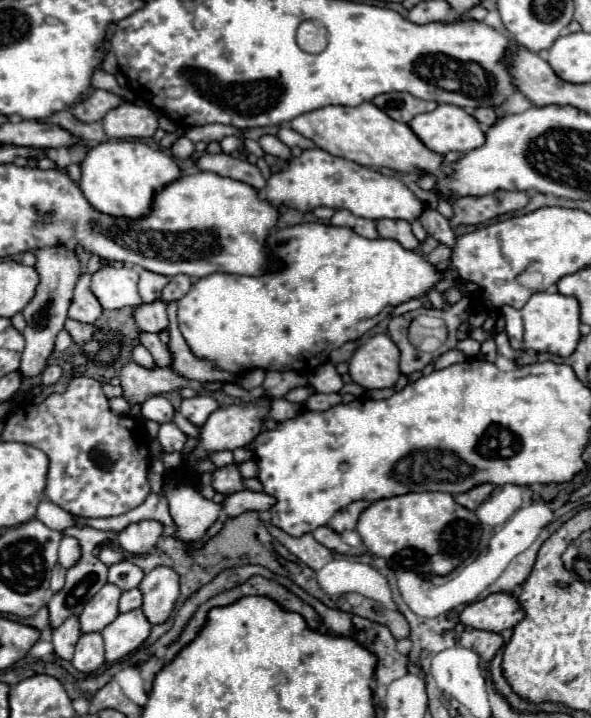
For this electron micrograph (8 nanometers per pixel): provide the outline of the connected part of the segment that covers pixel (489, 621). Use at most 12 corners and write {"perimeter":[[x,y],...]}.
{"perimeter":[[492,593],[460,613],[462,625],[512,629],[524,611],[510,593]]}

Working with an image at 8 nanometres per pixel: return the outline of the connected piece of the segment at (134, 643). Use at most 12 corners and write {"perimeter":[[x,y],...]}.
{"perimeter":[[142,609],[118,615],[104,631],[106,661],[138,649],[150,635]]}

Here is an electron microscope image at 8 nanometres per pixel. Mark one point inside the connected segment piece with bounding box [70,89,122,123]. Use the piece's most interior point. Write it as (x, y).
(96, 104)

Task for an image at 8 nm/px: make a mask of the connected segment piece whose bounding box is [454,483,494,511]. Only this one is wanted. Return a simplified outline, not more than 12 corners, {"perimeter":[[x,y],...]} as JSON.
{"perimeter":[[478,485],[472,491],[458,493],[454,499],[474,511],[488,495],[492,485]]}

